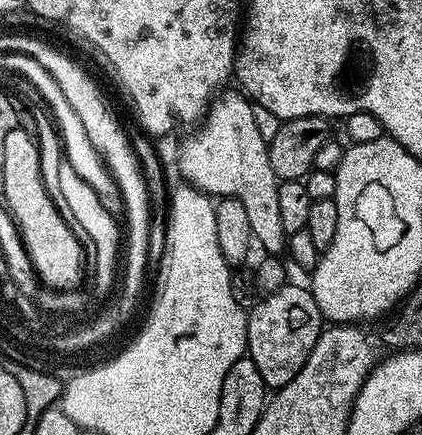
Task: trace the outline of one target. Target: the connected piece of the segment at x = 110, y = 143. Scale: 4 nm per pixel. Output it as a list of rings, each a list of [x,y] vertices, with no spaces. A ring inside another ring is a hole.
[[[29,35],[25,38],[25,43],[21,44],[20,53],[33,58],[58,81],[66,99],[80,115],[87,137],[99,154],[103,151],[135,151],[132,142],[127,139],[107,107],[98,85],[91,78],[83,76],[83,69],[79,64]]]

